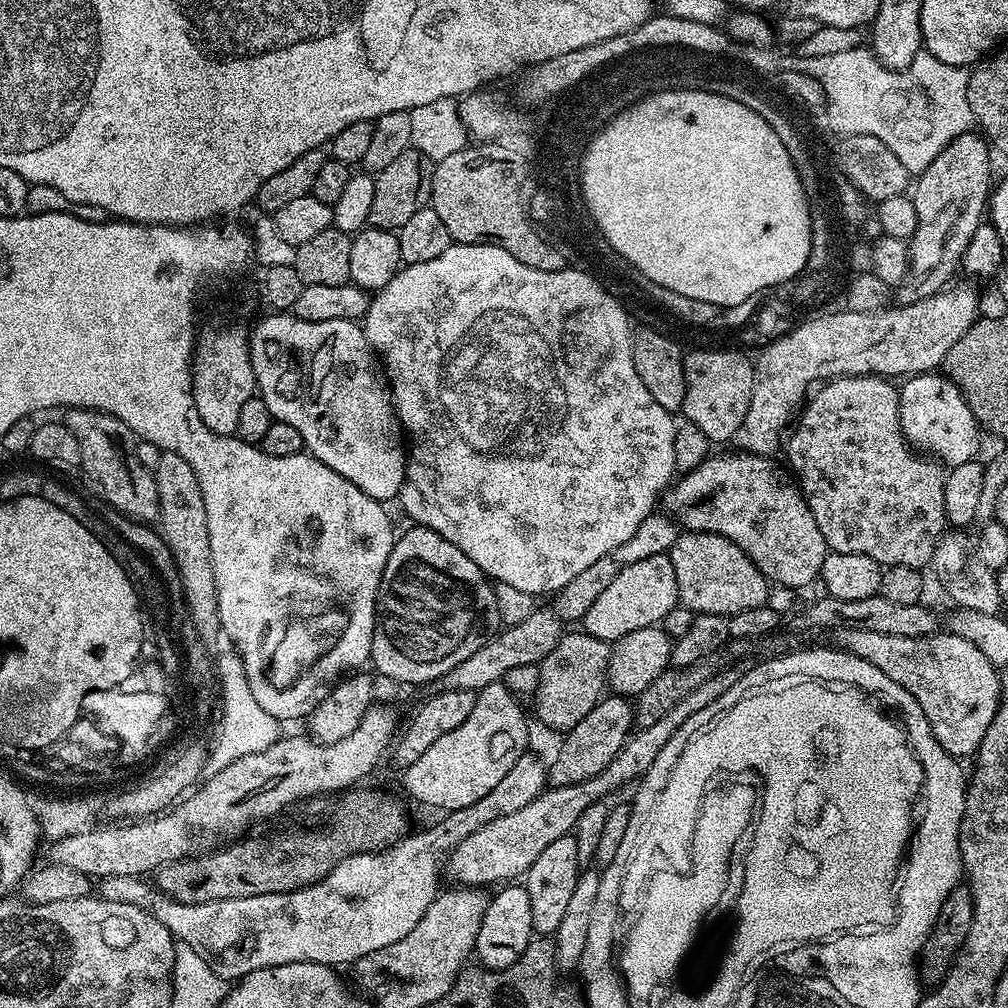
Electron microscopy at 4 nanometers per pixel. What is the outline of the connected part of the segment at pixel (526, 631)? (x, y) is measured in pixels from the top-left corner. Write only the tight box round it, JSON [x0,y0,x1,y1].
[438,606,562,693]

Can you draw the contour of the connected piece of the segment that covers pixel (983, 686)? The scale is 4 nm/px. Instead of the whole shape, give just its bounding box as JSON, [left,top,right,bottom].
[834,626,1000,758]

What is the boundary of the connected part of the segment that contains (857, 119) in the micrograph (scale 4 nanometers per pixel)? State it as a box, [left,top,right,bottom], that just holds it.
[778,46,974,174]

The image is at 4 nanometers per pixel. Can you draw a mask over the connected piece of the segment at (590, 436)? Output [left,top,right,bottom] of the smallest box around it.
[362,242,677,598]

